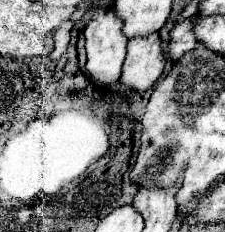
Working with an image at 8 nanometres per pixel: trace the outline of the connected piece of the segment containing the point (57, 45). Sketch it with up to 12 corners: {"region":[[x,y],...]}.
{"region":[[66,21],[54,32],[54,49],[49,59],[59,59],[71,36],[71,21]]}

